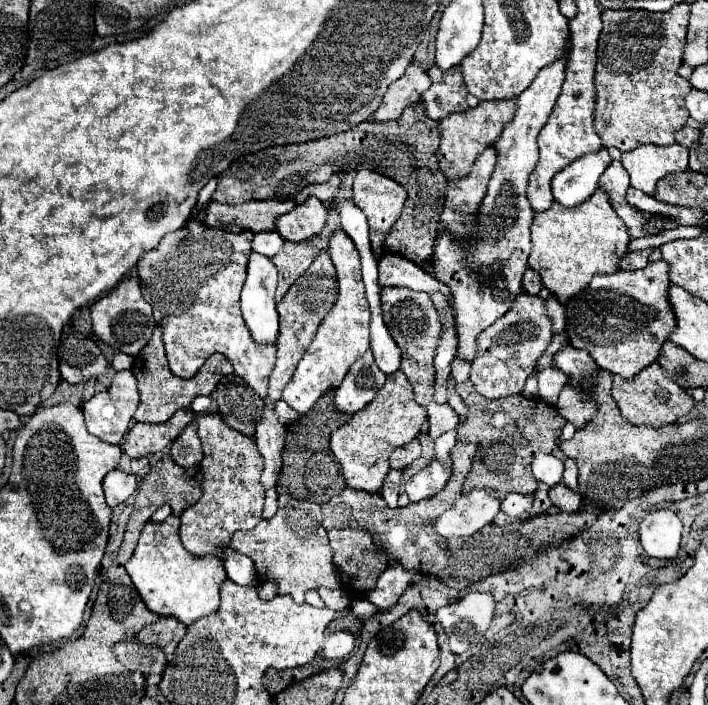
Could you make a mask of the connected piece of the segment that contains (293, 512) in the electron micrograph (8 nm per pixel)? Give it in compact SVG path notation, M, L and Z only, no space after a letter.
M290 494L278 498L278 512L270 520L262 520L252 530L234 532L230 546L252 558L258 574L258 582L274 582L276 594L290 594L296 604L302 604L308 590L340 588L332 564L332 548L328 544L328 532L322 526L322 510L310 502L294 500Z

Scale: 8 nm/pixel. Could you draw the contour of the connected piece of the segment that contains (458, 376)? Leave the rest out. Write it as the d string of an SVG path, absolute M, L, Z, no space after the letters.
M460 356L454 358L452 362L452 376L454 380L460 384L460 382L466 382L470 378L470 368L472 368L472 362L470 360L464 360Z

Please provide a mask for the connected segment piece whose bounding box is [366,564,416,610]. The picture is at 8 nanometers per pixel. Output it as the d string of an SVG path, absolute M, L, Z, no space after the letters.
M402 564L388 566L384 574L378 578L376 588L368 592L366 600L376 604L380 610L392 608L398 602L398 598L404 594L404 590L412 584L414 574L416 574L414 570L404 570Z

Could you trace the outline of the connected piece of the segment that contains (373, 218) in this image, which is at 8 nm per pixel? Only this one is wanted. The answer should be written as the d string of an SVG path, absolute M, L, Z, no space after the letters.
M360 168L356 172L352 190L354 190L354 202L362 208L362 212L368 218L372 252L374 252L376 258L380 258L384 254L384 240L386 240L392 224L398 220L398 216L402 212L402 206L404 206L404 200L406 200L406 190L398 182L394 182L392 178L388 178L384 174L378 174L378 172L372 172L368 168Z

